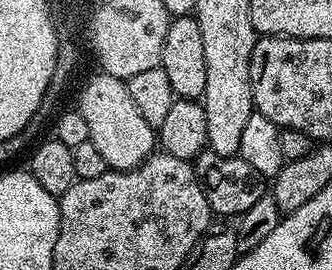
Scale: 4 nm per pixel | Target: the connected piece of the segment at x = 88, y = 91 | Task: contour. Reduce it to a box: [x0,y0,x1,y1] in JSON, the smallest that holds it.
[76,71,156,170]

